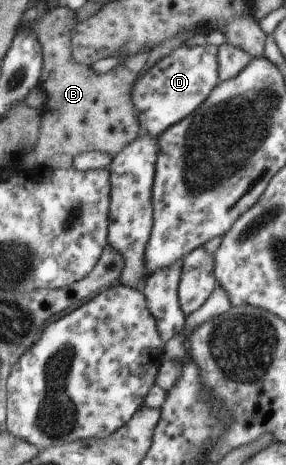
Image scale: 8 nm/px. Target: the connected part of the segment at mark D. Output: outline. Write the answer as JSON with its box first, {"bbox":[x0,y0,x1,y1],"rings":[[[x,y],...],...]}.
{"bbox":[132,44,219,138],"rings":[[[183,44],[170,52],[149,71],[141,72],[132,85],[132,102],[143,133],[158,138],[168,127],[195,112],[219,82],[217,46]]]}

